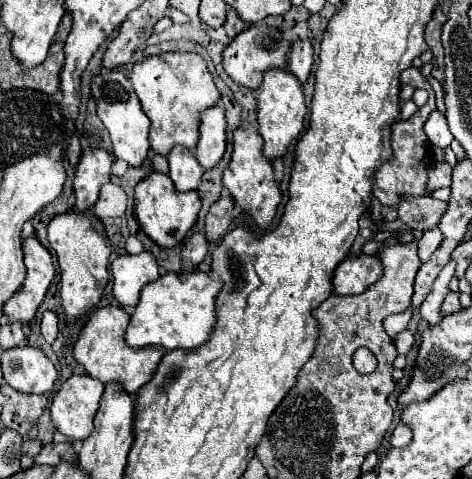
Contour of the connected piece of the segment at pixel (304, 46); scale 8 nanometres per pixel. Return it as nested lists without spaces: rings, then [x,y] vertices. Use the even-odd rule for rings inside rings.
[[[295,40],[293,48],[289,52],[289,70],[295,78],[299,78],[301,84],[305,84],[309,80],[311,74],[311,66],[313,66],[313,48],[309,40]]]

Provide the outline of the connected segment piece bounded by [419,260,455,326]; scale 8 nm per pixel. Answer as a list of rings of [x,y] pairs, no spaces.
[[[451,260],[449,264],[445,264],[445,266],[441,268],[437,280],[433,282],[431,292],[427,294],[427,298],[423,300],[423,304],[421,304],[421,308],[419,308],[421,316],[427,320],[429,326],[435,326],[435,324],[439,324],[439,322],[443,320],[441,304],[443,304],[447,292],[449,292],[447,286],[449,286],[449,282],[451,282],[451,278],[453,278],[453,272],[455,272],[455,262]]]

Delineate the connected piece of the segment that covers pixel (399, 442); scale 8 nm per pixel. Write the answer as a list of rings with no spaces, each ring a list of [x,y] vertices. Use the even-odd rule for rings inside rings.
[[[399,422],[397,428],[395,428],[393,434],[391,434],[389,444],[391,444],[393,448],[405,448],[409,442],[411,442],[411,430],[409,430],[409,426],[405,426],[403,422]]]

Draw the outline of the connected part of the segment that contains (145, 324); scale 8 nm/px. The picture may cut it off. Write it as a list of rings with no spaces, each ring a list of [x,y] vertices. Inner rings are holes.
[[[201,270],[167,272],[147,284],[131,316],[125,340],[131,348],[163,346],[165,350],[201,346],[215,326],[215,298],[223,282]]]

